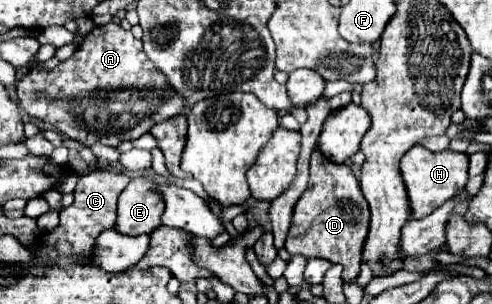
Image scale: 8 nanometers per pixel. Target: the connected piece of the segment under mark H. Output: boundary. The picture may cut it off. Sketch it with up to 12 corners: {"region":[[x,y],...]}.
{"region":[[412,146],[400,162],[412,218],[466,186],[468,156]]}

